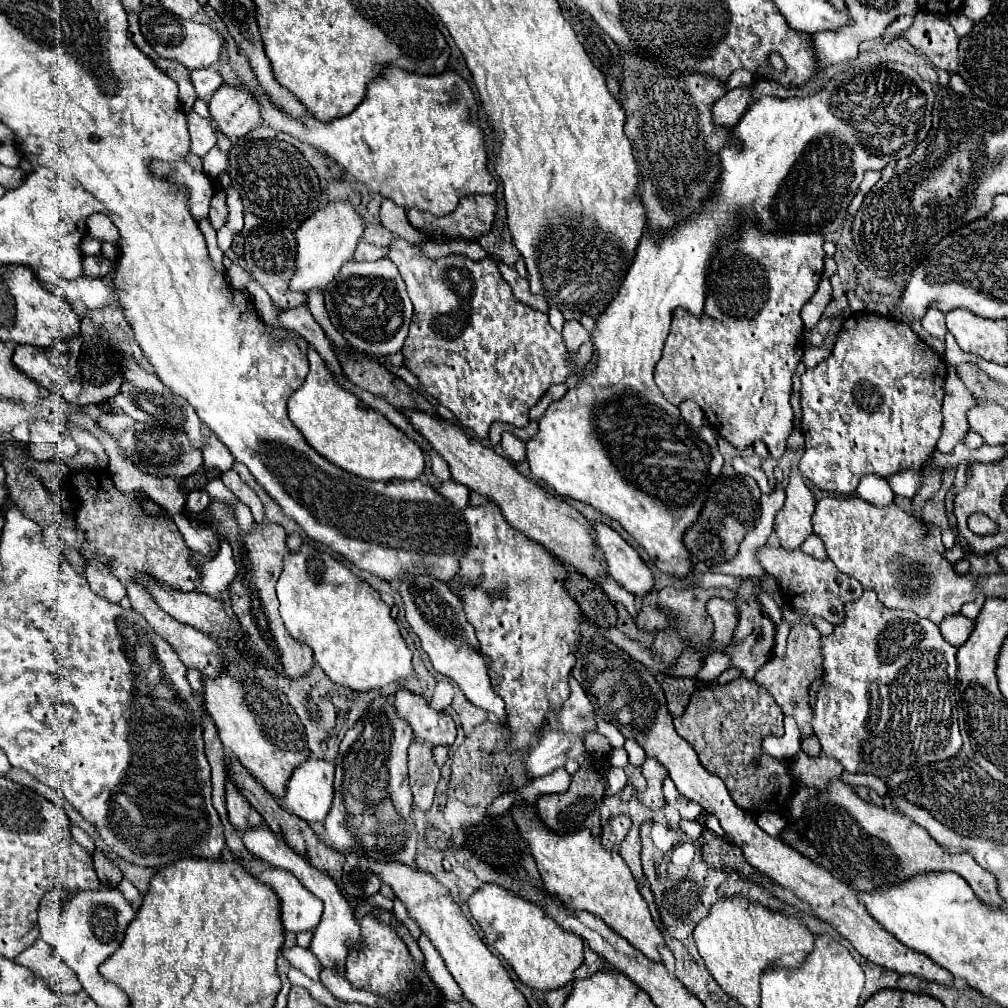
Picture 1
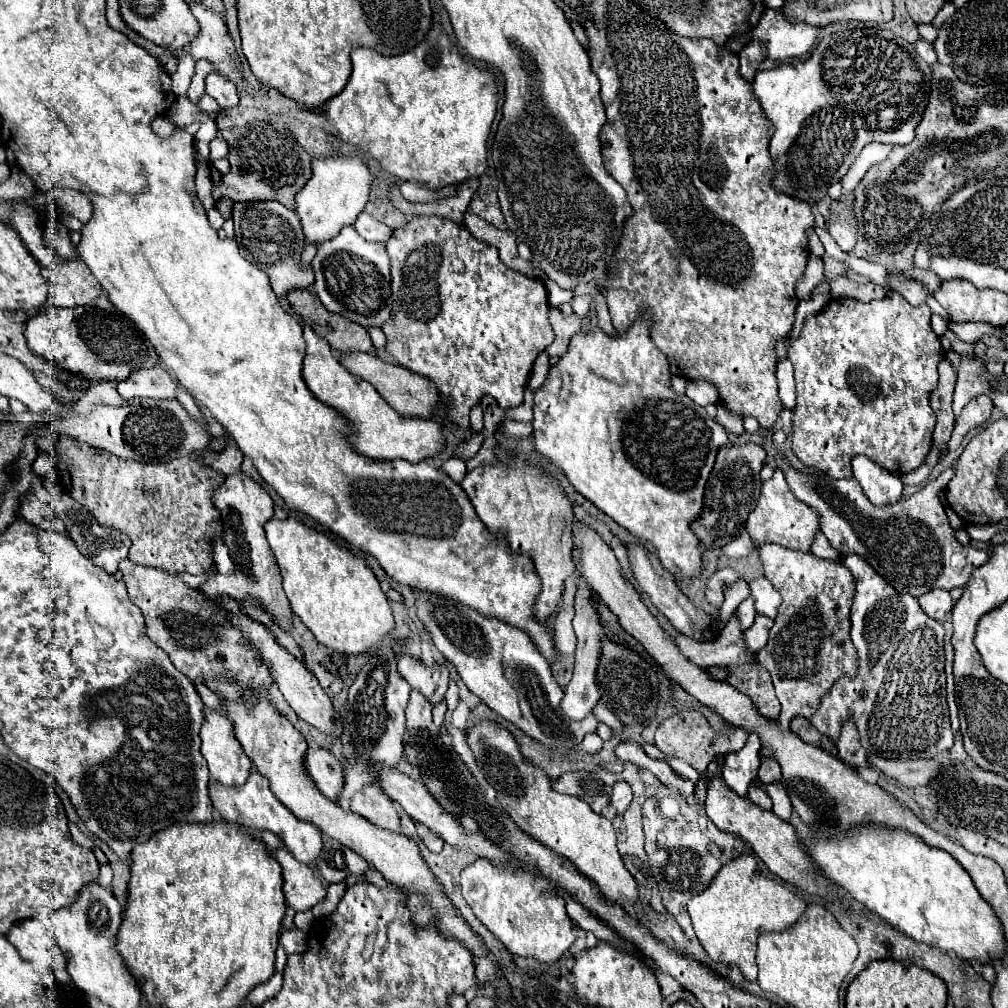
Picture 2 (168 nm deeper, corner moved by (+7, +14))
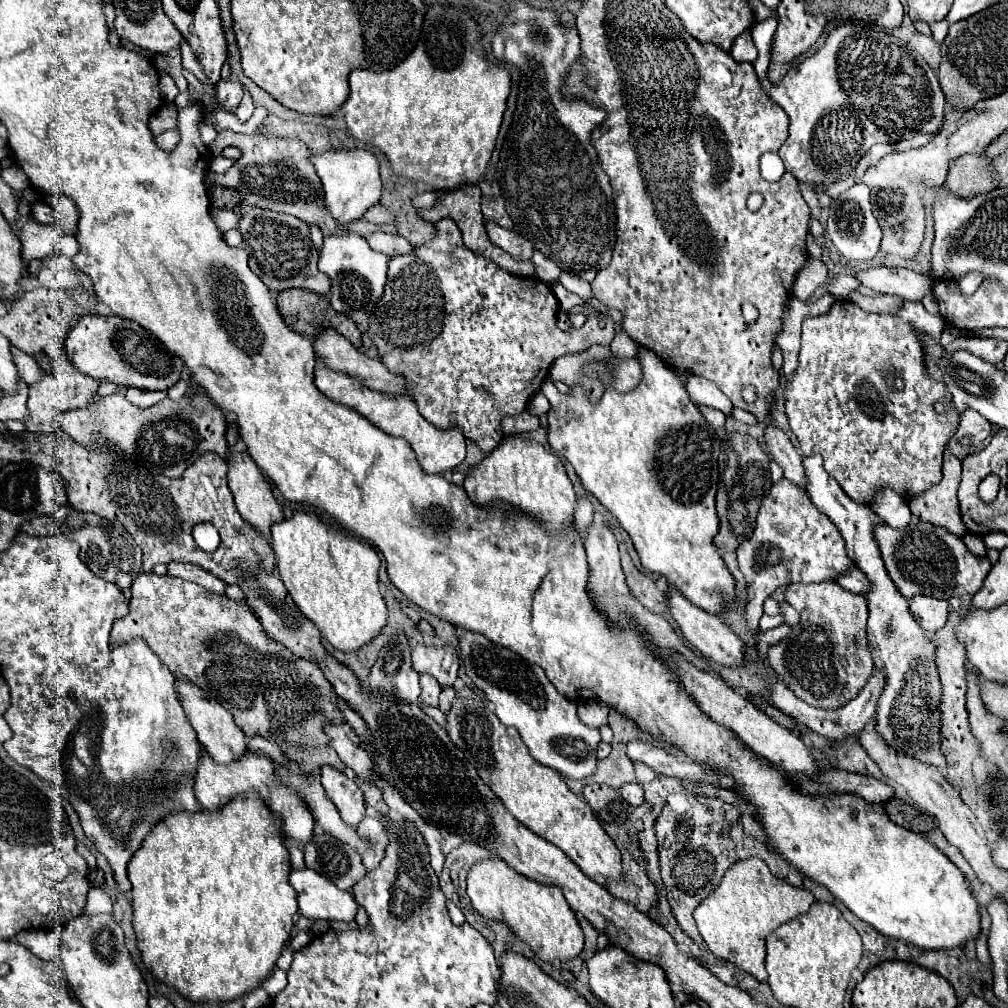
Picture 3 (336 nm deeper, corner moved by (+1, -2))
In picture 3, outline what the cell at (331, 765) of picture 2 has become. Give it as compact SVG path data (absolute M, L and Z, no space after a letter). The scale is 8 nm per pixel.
M323 766L321 784L331 802L337 806L341 818L351 826L357 826L365 816L365 802L355 780L347 778L345 772L335 770L333 766Z

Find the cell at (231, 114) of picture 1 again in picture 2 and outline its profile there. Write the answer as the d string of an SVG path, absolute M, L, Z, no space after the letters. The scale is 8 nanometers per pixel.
M213 72L213 74L209 74L205 78L205 84L207 84L205 92L217 100L221 110L237 106L239 94L237 94L237 88L235 88L235 84L231 80L225 80L225 76Z

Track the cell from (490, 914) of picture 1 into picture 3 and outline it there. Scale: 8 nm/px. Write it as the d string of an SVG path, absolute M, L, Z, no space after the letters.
M497 856L475 864L467 876L467 894L477 914L487 920L505 922L513 934L531 946L533 954L553 966L573 960L583 950L583 932L573 910L557 886L533 882L517 874Z

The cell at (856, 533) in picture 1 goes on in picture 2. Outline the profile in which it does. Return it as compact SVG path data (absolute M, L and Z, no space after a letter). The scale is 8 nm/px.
M781 454L775 456L775 462L779 470L783 470L795 498L819 512L821 532L829 538L831 546L843 556L847 552L863 556L901 594L917 598L933 588L951 590L965 586L971 572L989 558L985 550L977 550L969 544L961 546L957 542L955 530L939 500L939 490L951 480L953 468L943 470L937 480L931 480L923 490L909 498L901 498L897 504L873 506L855 478L835 480L825 474L803 474Z

